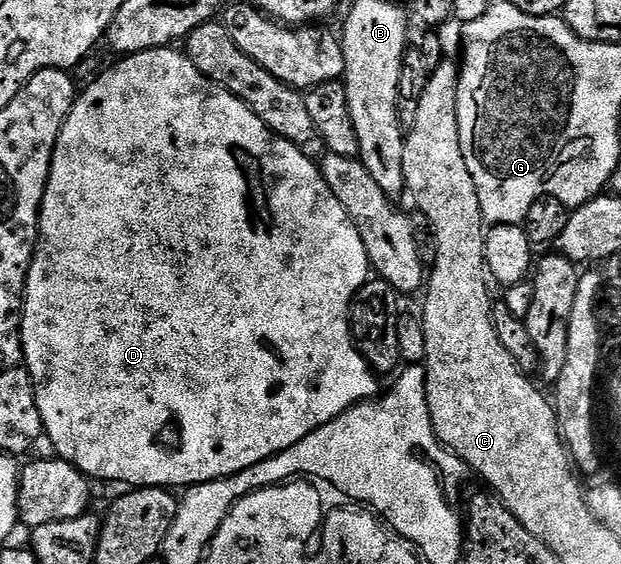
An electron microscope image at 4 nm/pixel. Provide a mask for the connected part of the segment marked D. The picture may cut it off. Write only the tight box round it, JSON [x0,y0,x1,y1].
[22,46,379,489]

